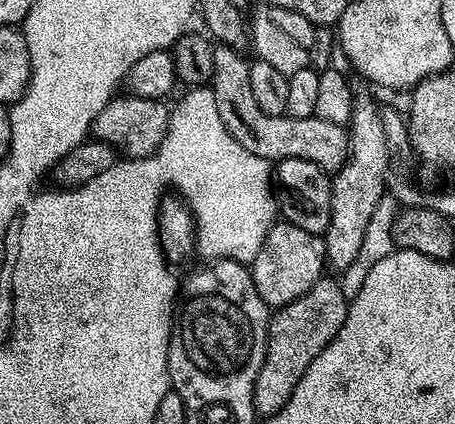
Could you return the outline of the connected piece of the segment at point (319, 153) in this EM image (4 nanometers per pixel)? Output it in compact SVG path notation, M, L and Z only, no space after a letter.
M218 44L214 49L214 78L208 87L216 98L216 110L220 110L220 118L224 126L244 150L252 150L260 158L271 162L287 160L288 158L308 158L308 162L316 162L316 166L323 168L327 174L333 174L346 163L350 137L347 129L336 122L324 122L319 116L313 115L308 118L292 118L291 116L273 116L264 114L260 110L260 102L256 102L256 94L252 94L252 82L248 79L250 64L247 57L226 44Z

